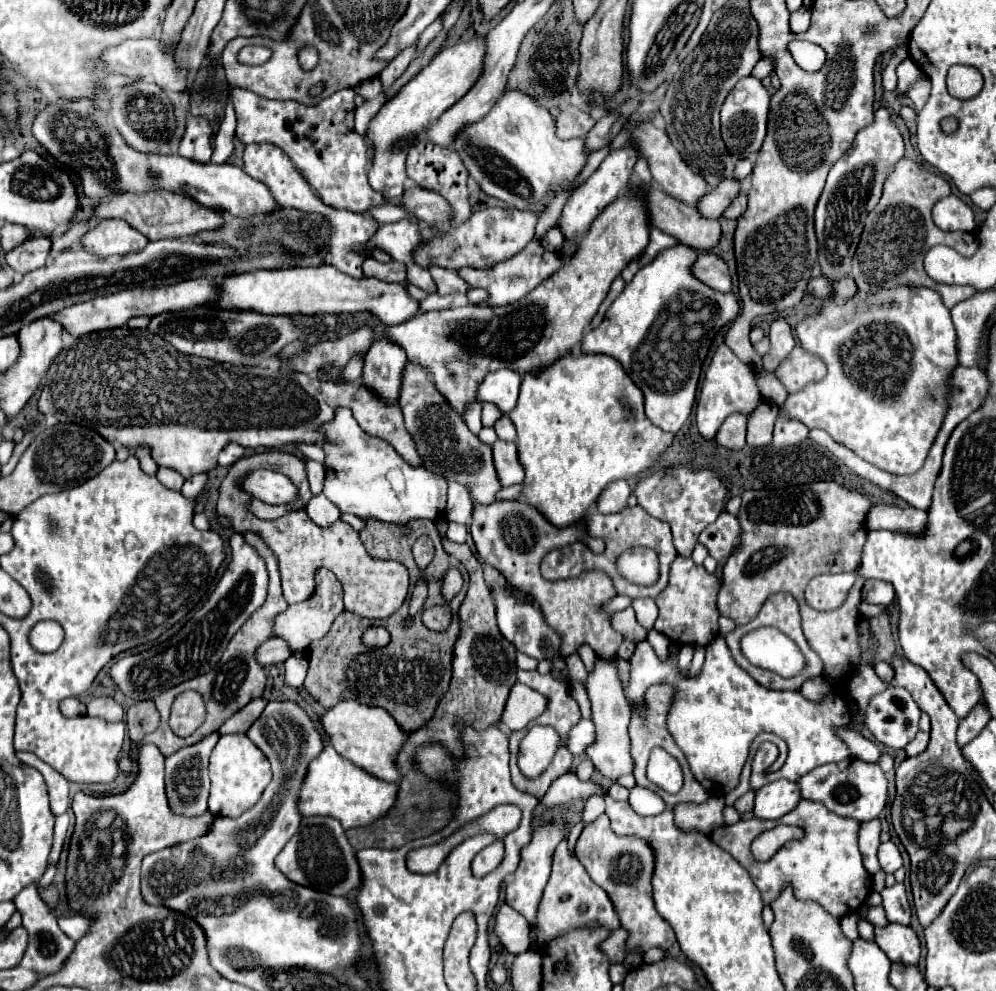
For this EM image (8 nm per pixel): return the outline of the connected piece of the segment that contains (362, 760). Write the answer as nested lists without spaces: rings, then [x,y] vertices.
[[[340,699],[334,707],[330,707],[322,717],[320,725],[326,731],[326,737],[330,745],[340,753],[340,757],[352,761],[356,767],[370,771],[374,777],[388,781],[388,783],[398,783],[400,773],[396,769],[396,755],[400,751],[402,741],[406,739],[406,733],[396,725],[396,721],[380,707],[366,707],[356,701]]]

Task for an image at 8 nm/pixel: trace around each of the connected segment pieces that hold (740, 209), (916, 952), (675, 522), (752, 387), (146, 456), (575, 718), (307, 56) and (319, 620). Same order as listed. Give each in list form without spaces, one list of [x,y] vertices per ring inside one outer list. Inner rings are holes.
[[[740,191],[740,195],[728,205],[728,209],[724,211],[724,217],[728,219],[738,219],[744,211],[746,211],[746,203],[748,203],[748,193]]]
[[[888,923],[884,927],[874,927],[874,941],[890,961],[916,965],[920,959],[920,941],[908,925]]]
[[[676,467],[664,471],[656,471],[638,481],[634,495],[638,497],[638,505],[650,513],[654,519],[660,519],[672,527],[674,547],[678,555],[690,557],[694,545],[698,543],[698,535],[704,527],[714,523],[724,509],[726,503],[726,481],[720,479],[710,469],[694,469],[694,467]]]
[[[724,343],[718,345],[706,373],[704,373],[704,381],[702,381],[702,389],[700,389],[700,397],[698,397],[698,407],[696,407],[696,425],[698,425],[698,433],[706,439],[712,441],[716,431],[720,429],[720,425],[724,423],[726,417],[730,417],[732,413],[742,413],[746,419],[752,417],[752,413],[764,403],[766,399],[762,397],[758,383],[756,383],[756,373],[754,369],[740,361]]]
[[[138,447],[138,449],[134,451],[134,455],[140,459],[140,467],[142,467],[142,471],[144,471],[146,475],[156,475],[158,465],[154,463],[154,459],[152,459],[150,453],[146,451],[146,447]]]
[[[524,671],[520,681],[548,699],[546,711],[538,717],[538,725],[554,727],[560,739],[566,739],[570,729],[580,721],[580,707],[570,693],[570,685],[556,679],[552,673],[540,675],[538,671]]]
[[[312,45],[300,47],[300,51],[298,51],[298,61],[300,61],[300,67],[302,67],[304,71],[312,71],[312,69],[318,65],[318,51],[316,51],[316,47],[312,47]]]
[[[320,567],[320,569],[316,569],[314,579],[316,579],[316,589],[314,589],[312,597],[302,603],[290,605],[286,611],[282,611],[282,615],[276,615],[276,619],[274,619],[274,637],[284,639],[294,653],[306,649],[312,641],[322,639],[328,633],[332,621],[344,609],[342,587],[340,587],[340,581],[334,577],[334,573],[328,571],[326,567]]]

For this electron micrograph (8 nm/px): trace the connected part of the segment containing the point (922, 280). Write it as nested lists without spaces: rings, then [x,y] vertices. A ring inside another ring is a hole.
[[[900,159],[890,173],[890,177],[884,183],[884,193],[874,207],[874,211],[868,213],[868,219],[864,223],[862,239],[858,243],[854,261],[852,261],[852,277],[858,285],[858,289],[868,291],[868,287],[894,287],[900,283],[906,285],[926,285],[936,289],[946,307],[954,307],[956,303],[972,297],[976,289],[968,285],[946,285],[930,279],[924,271],[922,259],[924,253],[934,245],[950,245],[956,249],[962,257],[972,257],[978,249],[978,239],[972,235],[972,249],[968,243],[968,233],[964,231],[942,231],[932,221],[932,207],[938,199],[950,195],[950,185],[936,173],[922,169],[918,163],[910,159]]]

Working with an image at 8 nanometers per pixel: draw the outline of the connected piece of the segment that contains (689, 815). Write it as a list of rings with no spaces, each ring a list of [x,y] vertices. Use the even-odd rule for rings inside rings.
[[[708,797],[708,801],[702,803],[678,803],[674,807],[674,823],[678,829],[684,831],[704,831],[712,833],[716,827],[722,825],[722,809],[724,809],[724,797]]]

